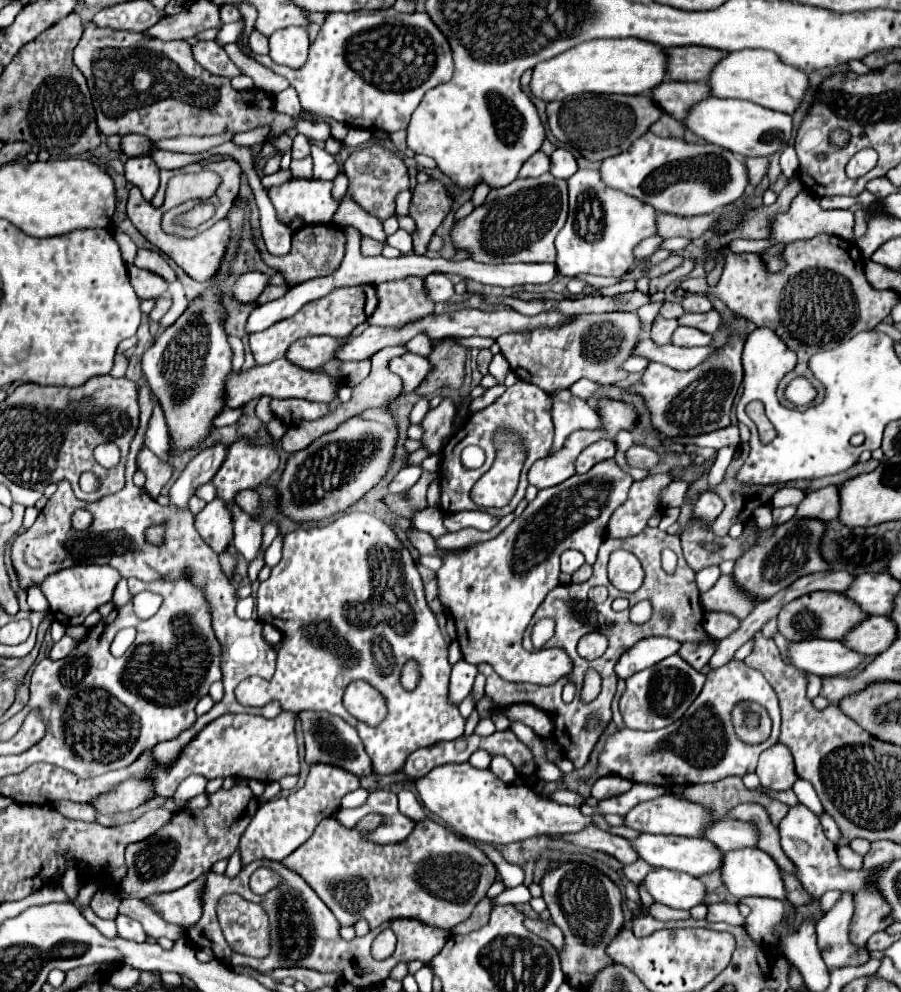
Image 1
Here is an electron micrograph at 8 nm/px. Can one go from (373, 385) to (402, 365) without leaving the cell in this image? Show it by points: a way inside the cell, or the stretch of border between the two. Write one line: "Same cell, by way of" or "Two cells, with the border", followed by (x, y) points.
Two cells, with the border (403, 393), (402, 379), (397, 374), (394, 374), (388, 368), (388, 362), (393, 357), (401, 356), (402, 354), (405, 354), (407, 351)

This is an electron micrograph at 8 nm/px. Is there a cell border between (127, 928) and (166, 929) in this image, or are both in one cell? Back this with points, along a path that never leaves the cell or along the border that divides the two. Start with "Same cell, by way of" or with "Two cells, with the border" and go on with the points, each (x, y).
Two cells, with the border (119, 915), (129, 916), (130, 918), (133, 918), (134, 920), (140, 922), (147, 937)

